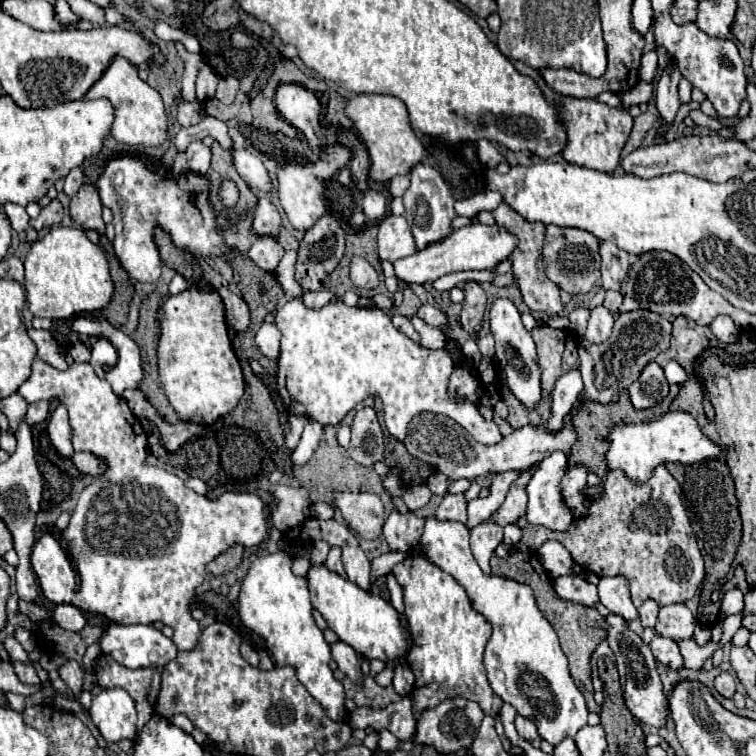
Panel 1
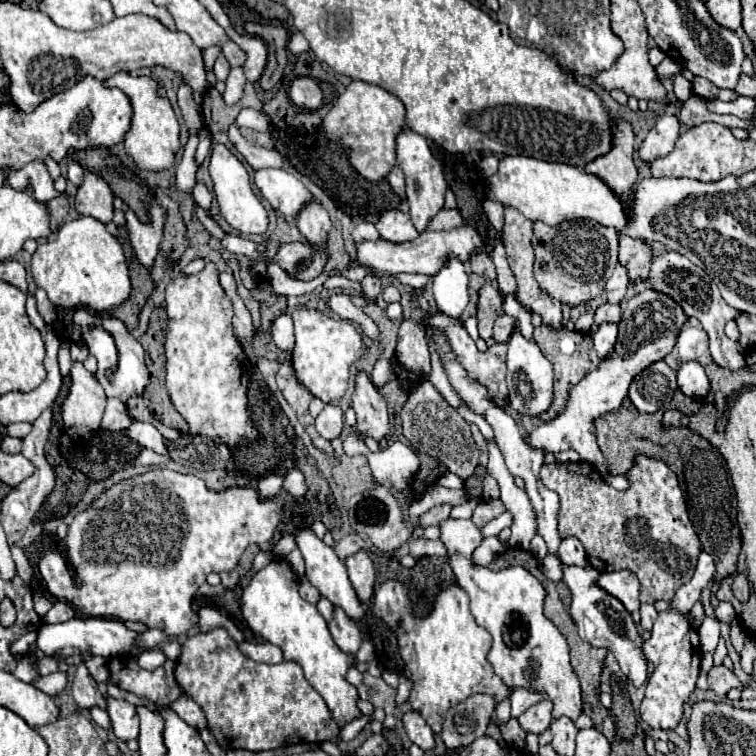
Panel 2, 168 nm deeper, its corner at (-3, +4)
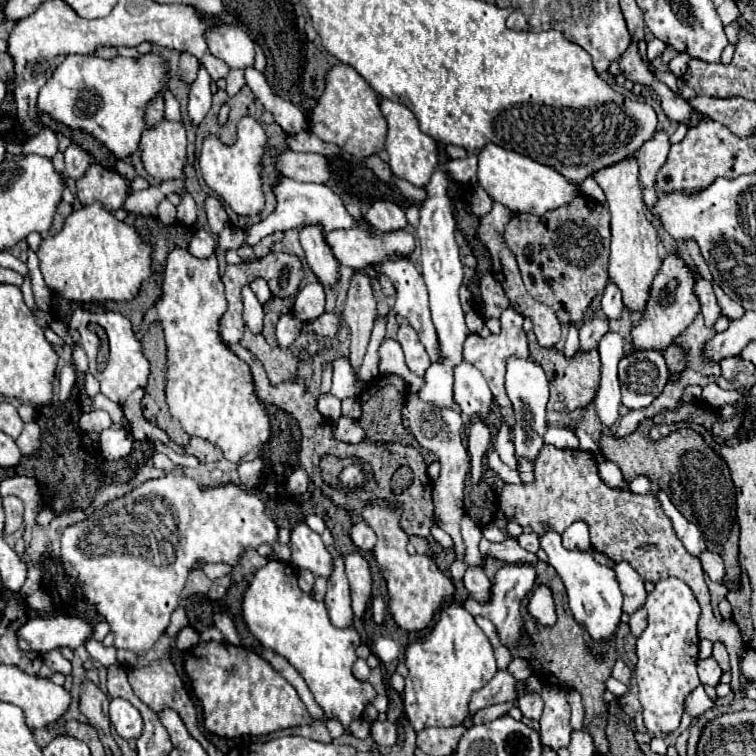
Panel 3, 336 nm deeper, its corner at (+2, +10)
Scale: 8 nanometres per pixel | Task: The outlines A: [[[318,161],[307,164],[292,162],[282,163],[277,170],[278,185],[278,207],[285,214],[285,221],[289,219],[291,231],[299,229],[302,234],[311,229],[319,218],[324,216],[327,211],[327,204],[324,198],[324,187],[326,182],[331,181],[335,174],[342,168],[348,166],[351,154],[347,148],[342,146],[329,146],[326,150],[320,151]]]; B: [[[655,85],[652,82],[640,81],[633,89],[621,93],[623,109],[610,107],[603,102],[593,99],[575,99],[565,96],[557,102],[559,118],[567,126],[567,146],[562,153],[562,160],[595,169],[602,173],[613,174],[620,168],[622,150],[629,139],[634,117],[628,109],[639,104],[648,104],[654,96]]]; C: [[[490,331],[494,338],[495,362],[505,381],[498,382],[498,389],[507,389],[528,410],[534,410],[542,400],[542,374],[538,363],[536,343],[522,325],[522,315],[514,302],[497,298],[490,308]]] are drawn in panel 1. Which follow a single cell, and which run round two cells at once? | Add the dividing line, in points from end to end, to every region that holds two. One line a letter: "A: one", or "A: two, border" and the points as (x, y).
A: one
B: one
C: one

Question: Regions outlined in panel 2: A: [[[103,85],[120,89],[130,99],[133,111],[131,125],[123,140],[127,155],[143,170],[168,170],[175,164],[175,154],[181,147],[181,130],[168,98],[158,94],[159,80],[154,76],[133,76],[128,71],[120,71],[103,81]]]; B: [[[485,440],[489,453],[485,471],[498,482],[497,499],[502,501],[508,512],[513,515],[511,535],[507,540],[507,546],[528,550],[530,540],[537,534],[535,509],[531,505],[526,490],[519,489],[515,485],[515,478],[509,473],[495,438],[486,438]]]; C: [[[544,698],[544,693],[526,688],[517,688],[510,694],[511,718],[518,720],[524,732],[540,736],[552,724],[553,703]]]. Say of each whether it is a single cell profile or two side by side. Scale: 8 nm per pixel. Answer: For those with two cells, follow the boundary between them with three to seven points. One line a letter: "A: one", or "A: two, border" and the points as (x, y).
A: one
B: one
C: two, border (543, 699), (532, 704), (518, 719)

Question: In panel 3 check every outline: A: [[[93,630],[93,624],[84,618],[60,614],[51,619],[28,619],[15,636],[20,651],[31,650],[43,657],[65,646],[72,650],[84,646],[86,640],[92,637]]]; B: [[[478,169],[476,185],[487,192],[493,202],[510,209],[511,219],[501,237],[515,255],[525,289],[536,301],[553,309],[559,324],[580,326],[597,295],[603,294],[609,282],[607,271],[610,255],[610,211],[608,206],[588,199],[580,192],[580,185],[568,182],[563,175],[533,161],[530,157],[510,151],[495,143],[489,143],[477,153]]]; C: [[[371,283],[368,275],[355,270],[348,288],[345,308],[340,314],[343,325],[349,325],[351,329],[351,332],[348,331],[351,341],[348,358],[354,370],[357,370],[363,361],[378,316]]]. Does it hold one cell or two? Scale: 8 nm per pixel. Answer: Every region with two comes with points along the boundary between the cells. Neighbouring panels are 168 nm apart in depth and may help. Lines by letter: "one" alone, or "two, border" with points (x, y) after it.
A: one
B: two, border (579, 191), (569, 202), (540, 214), (530, 212), (515, 212), (512, 214)
C: one

